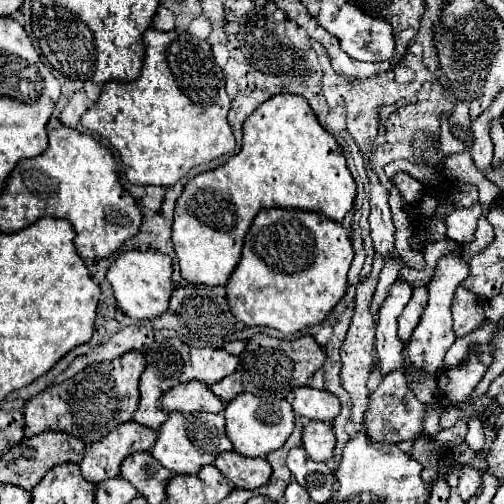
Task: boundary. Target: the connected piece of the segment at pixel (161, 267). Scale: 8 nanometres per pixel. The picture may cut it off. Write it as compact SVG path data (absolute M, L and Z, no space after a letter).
M130 250L124 252L108 270L108 282L112 284L118 308L134 320L152 320L166 312L170 296L174 292L172 284L172 260L166 254L154 250Z

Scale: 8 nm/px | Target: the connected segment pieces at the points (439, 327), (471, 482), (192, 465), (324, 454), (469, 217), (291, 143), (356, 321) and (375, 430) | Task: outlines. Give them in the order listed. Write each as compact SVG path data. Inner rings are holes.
M452 252L452 254L438 260L436 270L434 270L434 278L432 278L432 282L428 286L428 290L430 290L428 306L426 306L422 318L420 318L418 328L414 330L414 334L412 334L412 338L410 338L408 346L406 346L410 368L424 368L424 370L428 370L430 376L436 376L442 370L444 354L456 340L454 330L452 330L452 316L450 316L452 298L454 298L456 288L462 284L462 280L466 280L468 272L470 272L468 264L462 260L460 252Z
M464 468L462 470L462 476L460 476L460 482L458 482L458 490L460 490L462 500L468 502L470 496L476 494L476 490L480 488L480 484L482 484L482 474L478 470Z
M172 412L168 420L162 424L158 432L158 440L150 454L170 472L174 474L194 474L202 466L212 464L214 458L220 452L232 450L230 440L224 432L224 416L222 414L206 414L206 412L194 412L194 414L180 414Z
M310 422L302 432L302 444L314 462L328 462L334 454L336 436L326 422Z
M474 204L470 208L460 208L454 210L448 218L446 218L446 226L448 226L448 236L452 236L452 240L458 240L460 244L470 244L474 240L474 230L476 230L476 222L482 214L482 206Z
M276 94L260 104L244 122L242 150L232 156L226 164L194 176L180 194L174 210L172 224L172 244L180 260L182 278L190 284L204 286L224 286L240 262L244 236L262 208L298 208L324 214L330 220L342 222L346 214L354 208L356 184L346 166L340 144L330 132L326 132L310 104L292 94Z
M374 256L370 274L366 276L364 282L360 282L356 286L354 318L352 318L348 336L346 336L346 340L344 340L342 348L340 348L340 356L342 356L340 380L342 380L342 388L350 394L350 400L352 400L352 416L350 416L350 420L354 424L362 424L362 416L366 412L366 400L368 400L368 394L370 394L368 388L366 388L366 380L370 376L370 370L372 370L374 362L376 362L376 358L374 358L374 328L376 328L376 320L370 314L370 302L372 302L372 296L374 296L374 290L376 290L376 284L378 284L380 270L384 268L384 262L386 262L386 256Z
M400 370L390 372L390 376L384 376L380 386L370 394L370 406L366 412L366 432L370 440L392 440L392 442L402 442L402 440L416 440L422 434L422 418L426 416L426 406L414 396L414 392L408 388L406 378L402 376Z

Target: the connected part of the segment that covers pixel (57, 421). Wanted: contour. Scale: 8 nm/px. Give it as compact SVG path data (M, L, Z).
M126 352L124 356L112 360L112 362L100 362L90 364L70 380L62 384L54 384L52 388L44 390L42 394L30 398L24 408L24 434L36 436L38 432L68 432L72 436L78 436L86 444L98 442L108 432L112 432L116 426L130 422L136 408L138 408L138 380L144 372L144 356L142 352Z

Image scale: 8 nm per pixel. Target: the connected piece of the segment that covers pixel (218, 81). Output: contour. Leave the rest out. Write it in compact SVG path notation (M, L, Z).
M150 28L144 32L144 66L134 82L108 82L102 86L102 94L94 106L88 110L80 124L90 132L96 132L110 140L118 150L122 164L126 168L126 178L140 186L172 186L182 180L190 168L206 164L224 154L234 154L234 134L226 120L230 110L230 98L224 92L224 74L216 64L210 44L206 40L194 38L188 32L178 34L174 30L160 32Z

